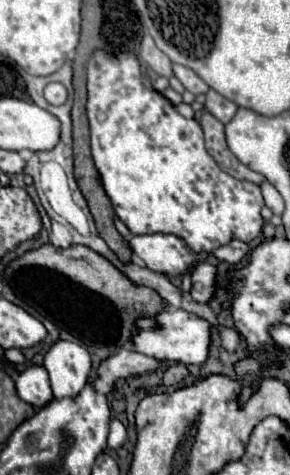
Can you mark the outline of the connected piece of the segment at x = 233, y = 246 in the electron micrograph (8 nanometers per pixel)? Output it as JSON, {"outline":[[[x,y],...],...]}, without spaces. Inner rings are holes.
{"outline":[[[230,240],[228,244],[224,244],[224,246],[220,246],[220,248],[216,248],[214,250],[214,256],[218,258],[218,260],[224,260],[224,262],[228,262],[228,264],[238,264],[244,256],[246,256],[246,252],[248,252],[250,248],[248,248],[248,244],[246,242],[242,242],[242,240]]]}

